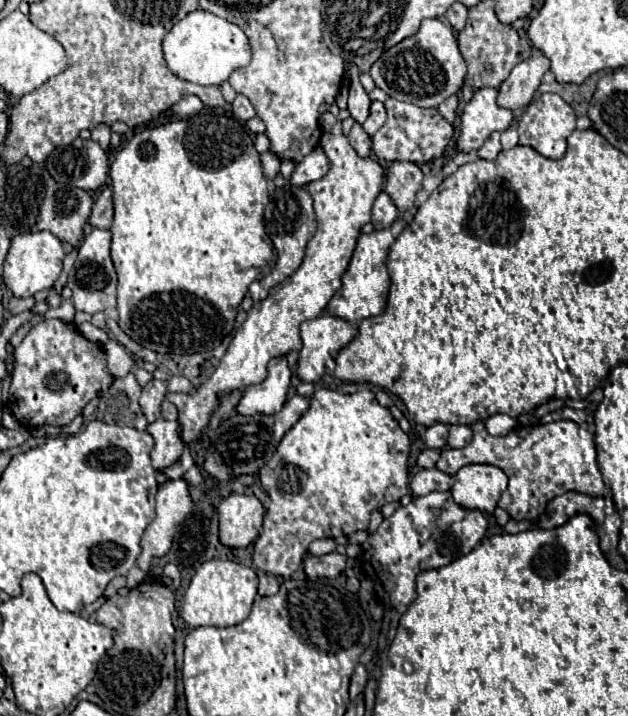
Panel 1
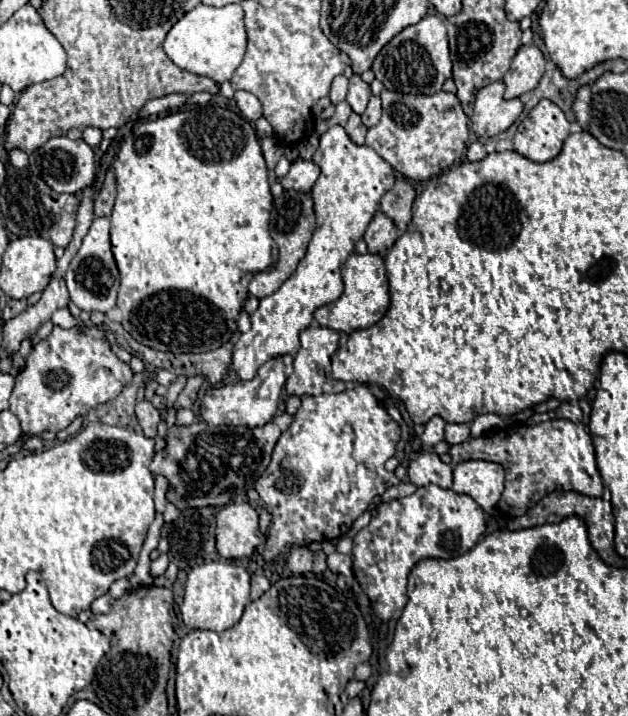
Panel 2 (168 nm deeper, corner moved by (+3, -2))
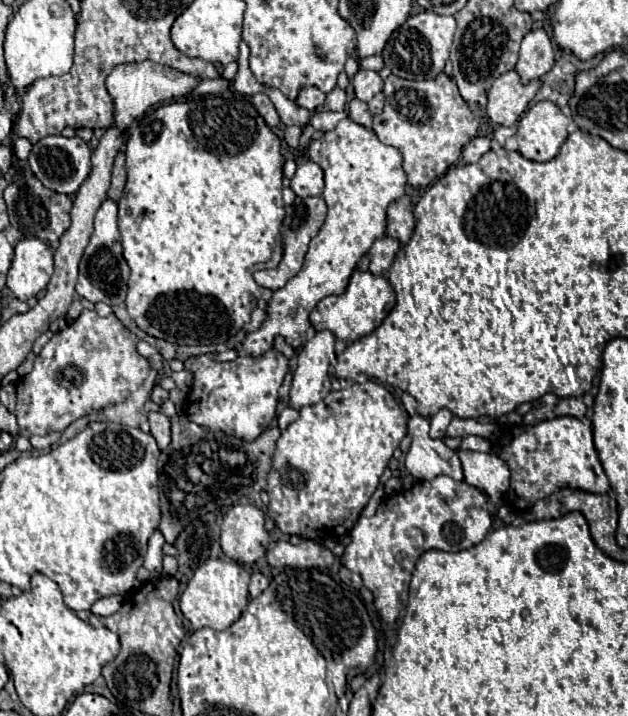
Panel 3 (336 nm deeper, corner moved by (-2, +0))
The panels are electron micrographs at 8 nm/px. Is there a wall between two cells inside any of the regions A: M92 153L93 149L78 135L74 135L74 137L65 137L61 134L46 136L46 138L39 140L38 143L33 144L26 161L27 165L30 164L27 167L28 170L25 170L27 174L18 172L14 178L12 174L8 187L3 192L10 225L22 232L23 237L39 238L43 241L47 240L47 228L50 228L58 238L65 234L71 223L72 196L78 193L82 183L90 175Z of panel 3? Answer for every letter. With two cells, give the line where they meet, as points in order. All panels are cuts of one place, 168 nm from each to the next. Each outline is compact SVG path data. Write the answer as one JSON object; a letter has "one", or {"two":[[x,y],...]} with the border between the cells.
{"A":{"two":[[28,170],[51,190],[60,191],[71,196]]}}

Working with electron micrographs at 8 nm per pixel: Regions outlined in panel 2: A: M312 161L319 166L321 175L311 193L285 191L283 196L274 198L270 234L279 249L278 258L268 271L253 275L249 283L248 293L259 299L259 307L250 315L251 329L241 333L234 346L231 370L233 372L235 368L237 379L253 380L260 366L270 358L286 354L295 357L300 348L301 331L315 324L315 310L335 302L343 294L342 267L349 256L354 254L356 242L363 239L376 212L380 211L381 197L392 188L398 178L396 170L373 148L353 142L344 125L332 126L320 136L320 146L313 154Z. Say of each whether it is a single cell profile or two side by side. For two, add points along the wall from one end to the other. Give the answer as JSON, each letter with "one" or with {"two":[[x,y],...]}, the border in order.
{"A":{"two":[[311,193],[315,227],[305,253],[294,271],[278,288],[259,299]]}}

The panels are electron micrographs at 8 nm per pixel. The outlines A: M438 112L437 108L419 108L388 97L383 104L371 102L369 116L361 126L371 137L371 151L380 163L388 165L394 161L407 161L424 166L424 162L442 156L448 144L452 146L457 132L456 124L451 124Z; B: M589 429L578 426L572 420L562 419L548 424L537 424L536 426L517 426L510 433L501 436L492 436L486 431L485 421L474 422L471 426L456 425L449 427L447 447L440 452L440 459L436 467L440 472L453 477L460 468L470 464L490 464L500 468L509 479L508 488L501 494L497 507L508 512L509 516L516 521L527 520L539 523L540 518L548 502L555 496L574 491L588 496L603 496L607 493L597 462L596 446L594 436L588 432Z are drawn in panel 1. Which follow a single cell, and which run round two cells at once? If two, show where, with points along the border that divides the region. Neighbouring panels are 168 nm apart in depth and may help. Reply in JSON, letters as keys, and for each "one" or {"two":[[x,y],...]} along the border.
{"A":{"two":[[383,103],[386,118],[381,126],[370,136]]},"B":{"two":[[471,426],[472,436],[466,445],[459,448],[447,447]]}}

